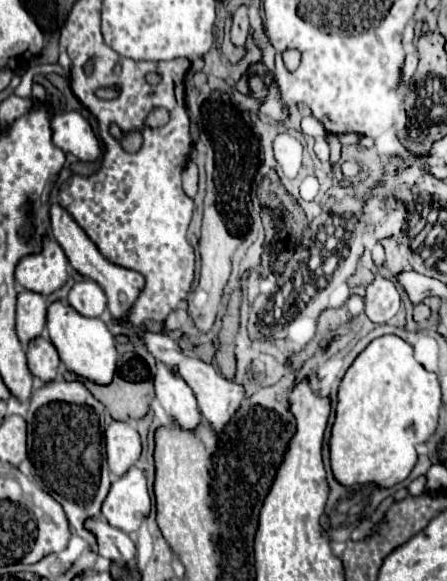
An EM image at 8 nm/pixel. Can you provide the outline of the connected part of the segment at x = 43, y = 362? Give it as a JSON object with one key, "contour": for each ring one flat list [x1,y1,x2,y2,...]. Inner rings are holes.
{"contour":[[44,335,36,337,28,345,28,369,32,371,34,377,40,377,42,381,52,381,56,379,56,369,58,369,58,351,52,345,50,339]]}

